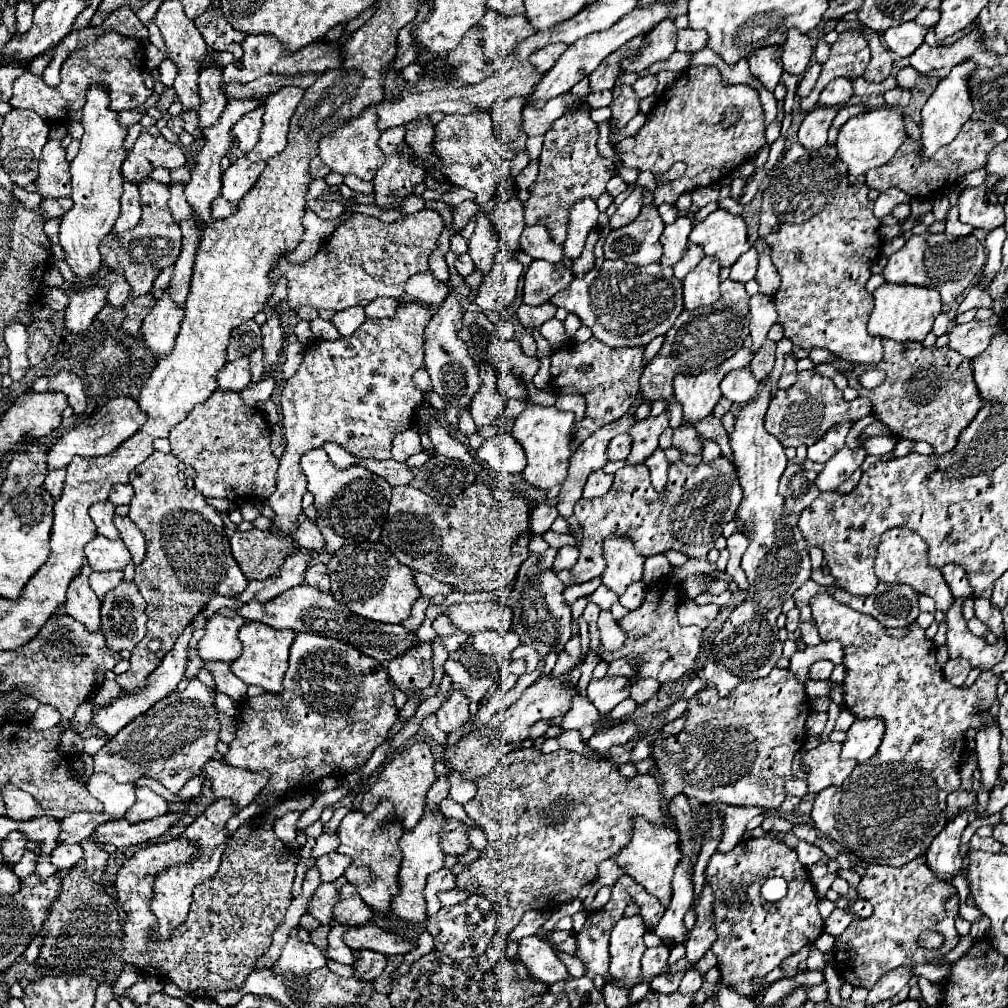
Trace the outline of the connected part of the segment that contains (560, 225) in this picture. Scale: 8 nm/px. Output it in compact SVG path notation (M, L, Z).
M571 90L563 94L565 98L565 114L561 118L563 122L563 132L571 134L571 142L565 146L559 146L563 142L553 138L553 128L545 134L545 144L541 152L541 162L539 162L539 176L529 188L529 200L525 204L525 224L541 224L547 228L555 244L563 244L567 236L567 210L573 202L579 198L591 196L597 200L605 192L605 184L609 178L615 174L613 164L603 158L597 150L597 124L589 120L589 104L575 96Z

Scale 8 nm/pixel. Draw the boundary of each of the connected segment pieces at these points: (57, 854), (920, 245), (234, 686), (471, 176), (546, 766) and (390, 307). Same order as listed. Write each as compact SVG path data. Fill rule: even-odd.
M57 844L57 848L51 854L51 864L55 864L59 870L69 870L83 857L83 849L80 844Z
M921 234L911 236L905 246L891 254L883 276L887 282L893 284L915 284L915 286L929 286L941 294L943 304L953 304L957 296L961 296L971 282L979 276L981 268L985 266L985 252L981 242L969 236L947 236L947 234Z
M215 662L215 664L205 664L205 668L213 674L215 686L219 692L231 696L233 700L245 700L247 698L247 684L241 682L229 668L229 664Z
M489 112L467 114L467 116L445 116L435 126L435 152L441 158L441 172L451 184L467 188L477 194L479 204L487 204L495 196L495 182L507 178L513 150L503 140L495 138L493 122Z
M527 748L523 764L517 764L515 752L503 756L487 778L477 778L475 798L463 804L467 816L489 840L481 856L457 876L457 886L485 896L497 912L497 934L487 952L477 958L485 972L505 958L507 934L523 912L547 910L579 896L579 890L595 878L599 862L629 842L635 816L667 826L667 818L661 814L659 784L649 774L629 780L613 764L587 760L567 748L551 754Z
M375 298L367 308L365 314L367 316L379 316L379 318L393 318L397 314L399 302L391 300L391 298Z

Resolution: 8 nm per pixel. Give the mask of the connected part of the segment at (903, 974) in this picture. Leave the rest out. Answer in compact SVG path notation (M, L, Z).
M903 966L903 968L899 968L899 970L891 970L889 974L885 974L885 976L869 990L869 996L867 996L865 1004L873 1006L873 1004L877 1004L877 1002L881 1002L881 1000L893 998L903 986L907 986L907 982L909 982L911 976L913 976L913 970L907 968L907 966Z

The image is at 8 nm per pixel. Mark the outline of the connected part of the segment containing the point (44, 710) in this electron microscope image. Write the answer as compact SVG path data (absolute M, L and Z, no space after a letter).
M39 706L37 712L33 714L33 720L31 720L31 726L35 730L47 730L47 728L53 728L61 722L61 714L51 708L51 706Z

